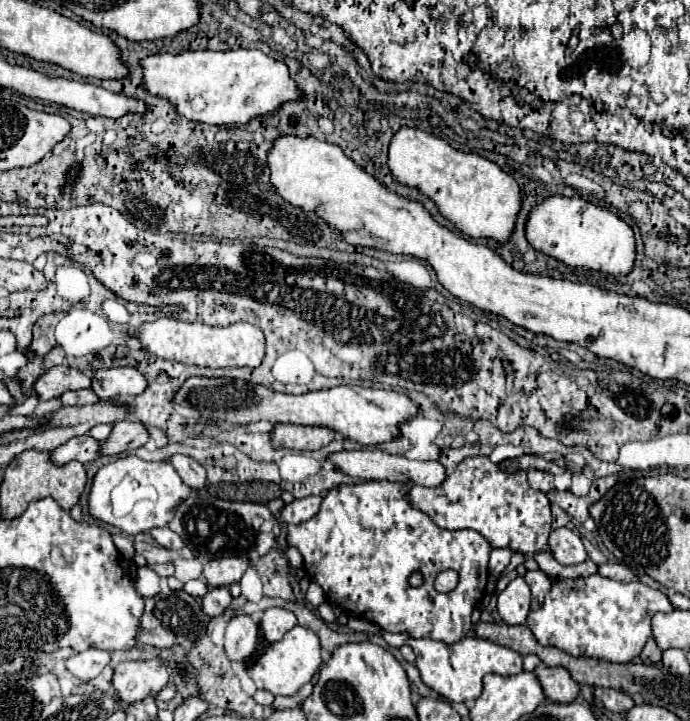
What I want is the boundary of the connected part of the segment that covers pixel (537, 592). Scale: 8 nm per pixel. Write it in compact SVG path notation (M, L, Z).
M528 571L524 579L532 589L532 609L538 609L544 603L544 597L550 591L552 581L542 571Z

